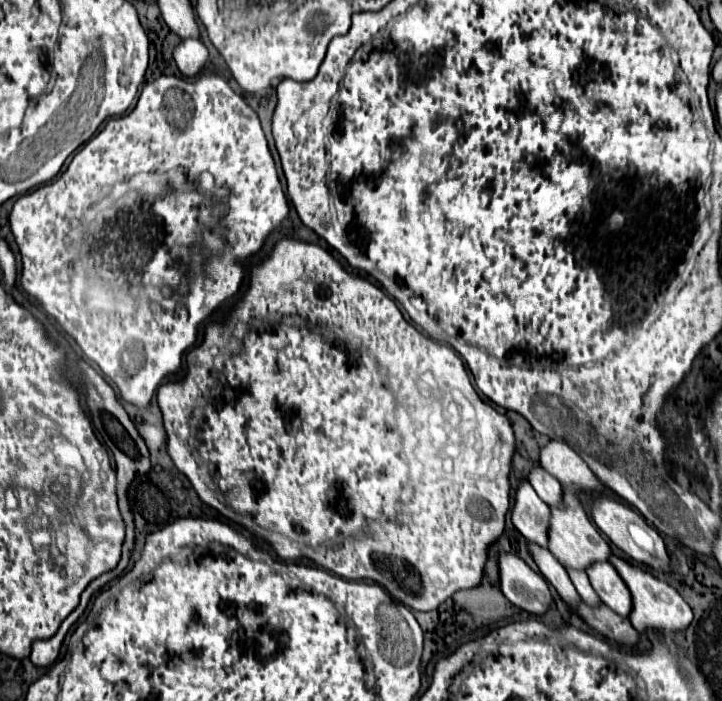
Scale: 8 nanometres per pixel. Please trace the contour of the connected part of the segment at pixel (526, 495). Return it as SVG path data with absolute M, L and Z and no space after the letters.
M522 480L518 484L512 508L512 524L516 526L516 530L526 540L536 542L540 546L548 546L548 518L550 508L538 498L530 482Z

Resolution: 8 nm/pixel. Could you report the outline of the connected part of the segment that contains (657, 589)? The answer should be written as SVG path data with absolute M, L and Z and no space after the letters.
M610 556L610 564L616 568L616 572L626 582L626 586L628 586L628 590L632 594L630 622L638 632L644 632L646 628L658 628L658 630L664 630L664 632L676 632L676 630L684 630L692 622L692 618L694 618L692 608L680 596L680 592L676 588L672 588L668 582L658 580L646 568L634 568L628 560L618 558L618 556Z

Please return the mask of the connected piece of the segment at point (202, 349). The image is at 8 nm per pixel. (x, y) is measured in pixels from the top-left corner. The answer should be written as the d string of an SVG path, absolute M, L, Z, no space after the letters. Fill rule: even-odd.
M283 237L276 244L270 258L266 258L260 266L252 268L250 288L244 294L244 298L236 304L230 318L228 314L223 323L208 323L205 327L204 344L194 348L188 354L186 362L188 362L188 372L186 372L184 380L168 382L168 384L160 386L156 400L164 414L164 428L168 434L168 442L166 442L168 454L172 456L176 468L190 478L194 490L198 492L198 496L202 498L204 504L216 508L220 514L224 514L232 522L244 526L252 536L268 540L272 544L274 552L282 560L296 560L300 556L306 556L306 558L314 560L316 564L320 564L322 568L326 568L346 580L372 580L372 582L380 584L382 588L386 588L386 592L392 598L400 600L402 604L406 604L412 610L434 610L446 598L450 598L454 592L480 584L482 572L484 572L484 562L486 562L486 548L494 540L498 540L500 534L504 532L504 518L510 508L508 474L510 474L510 462L512 462L512 454L514 454L514 432L512 432L508 418L498 414L490 404L486 404L478 396L478 392L474 390L470 376L464 368L462 358L450 346L430 340L428 336L418 332L412 324L408 324L408 320L404 320L396 302L390 296L386 296L384 290L380 290L378 286L374 286L372 282L368 282L360 276L348 274L320 246ZM238 330L246 332L244 338L240 338L244 342L244 346L242 346L242 350L234 352L226 360L226 384L222 386L222 392L218 394L218 390L212 388L212 384L216 382L214 358L226 356L226 344L232 338L236 338ZM388 376L392 376L400 382L394 396L384 386ZM204 396L208 402L204 406L204 414L200 418L200 424L198 424L198 430L194 436L194 445L200 454L198 456L198 454L194 454L194 448L190 446L190 434L192 434L190 414L194 414L194 410L198 406L196 400L204 398ZM200 462L212 462L216 466L218 474L222 478L226 478L228 492L224 498L228 504L220 502L216 498L216 492L210 490L206 486L206 482L200 478L200 470L198 470Z

